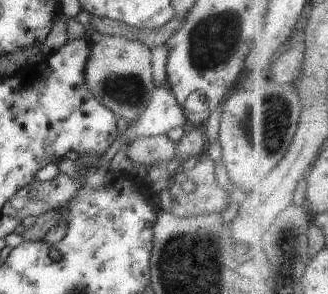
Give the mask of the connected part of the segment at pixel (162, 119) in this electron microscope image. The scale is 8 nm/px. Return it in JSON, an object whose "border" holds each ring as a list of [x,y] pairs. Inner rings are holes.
{"border":[[[154,86],[148,105],[127,125],[126,134],[116,136],[110,147],[99,156],[98,165],[108,168],[112,156],[132,138],[166,134],[173,127],[183,127],[185,121],[180,105],[167,86]]]}

